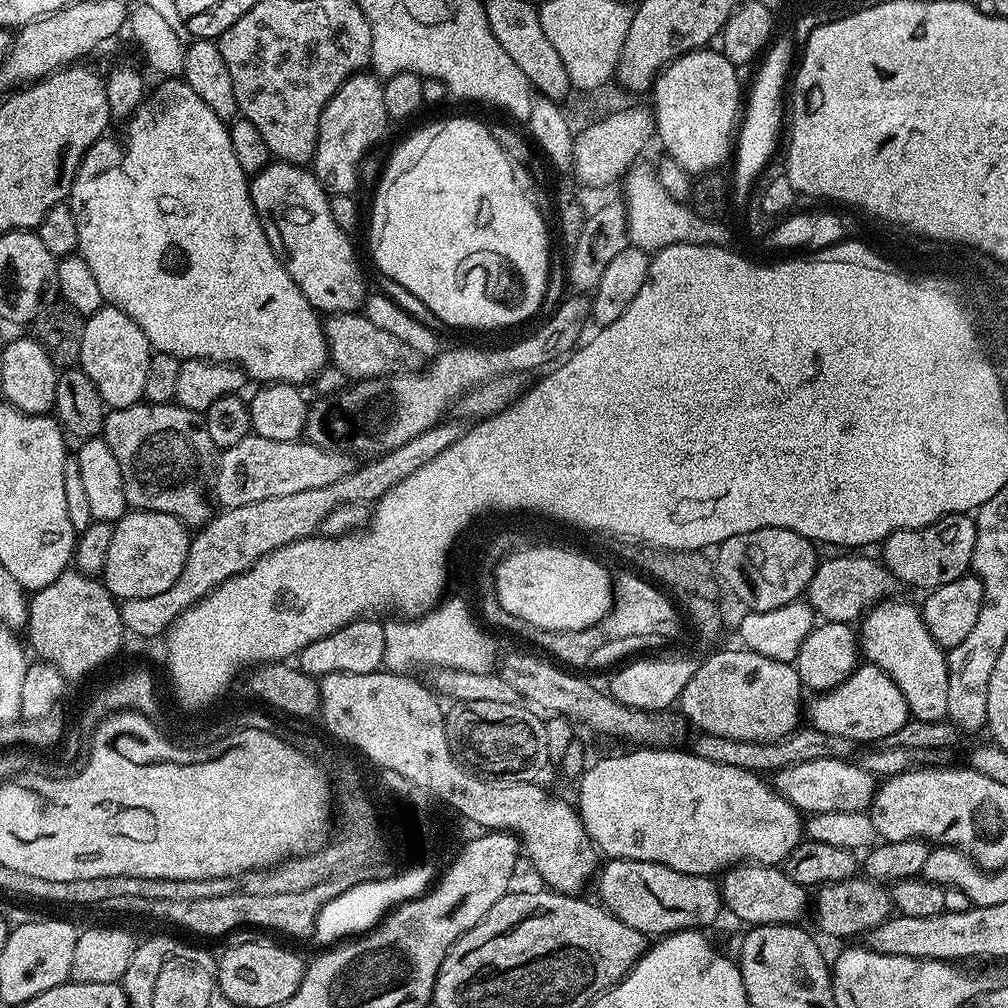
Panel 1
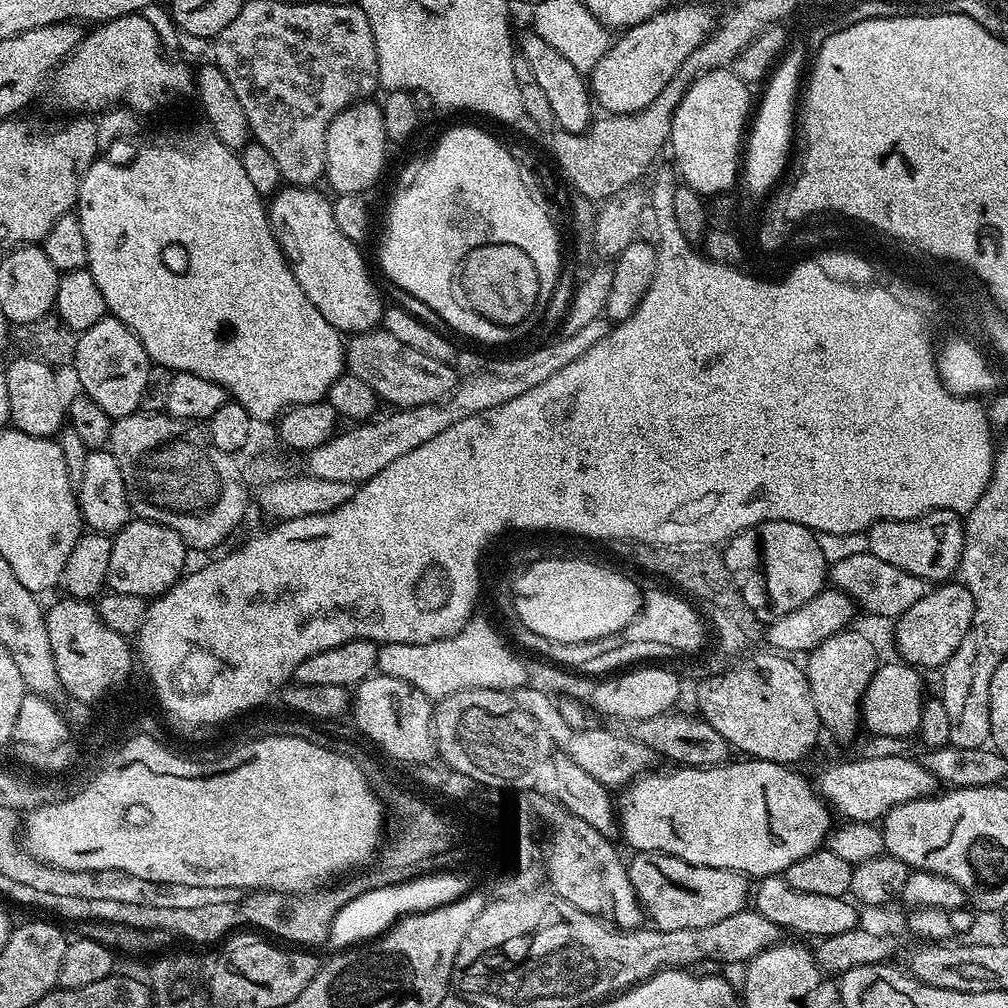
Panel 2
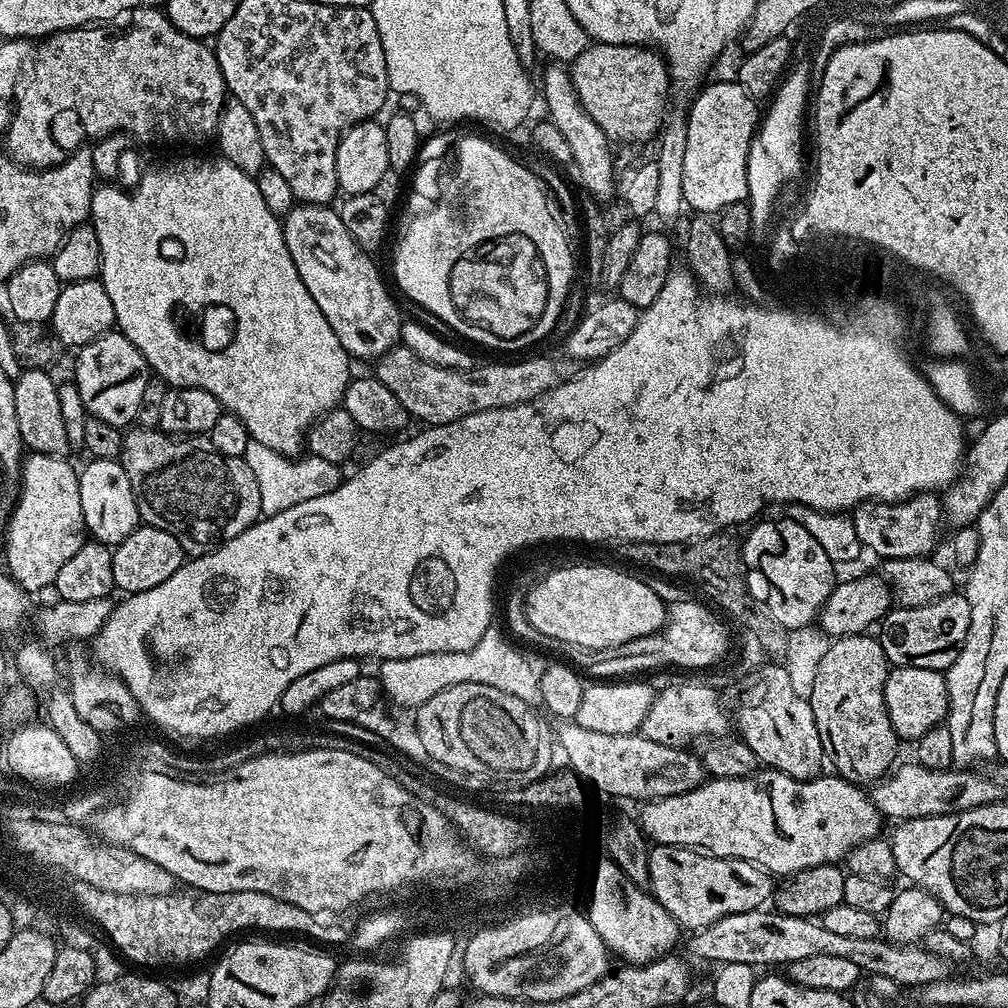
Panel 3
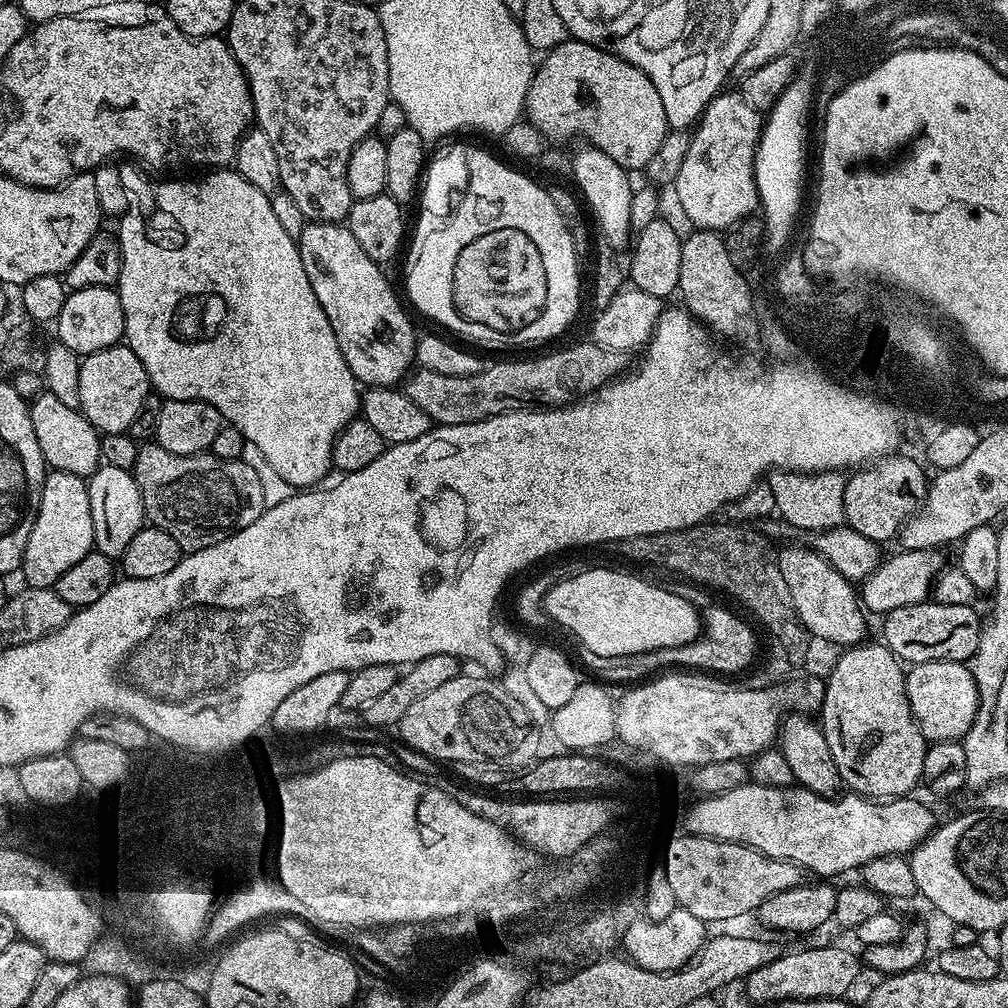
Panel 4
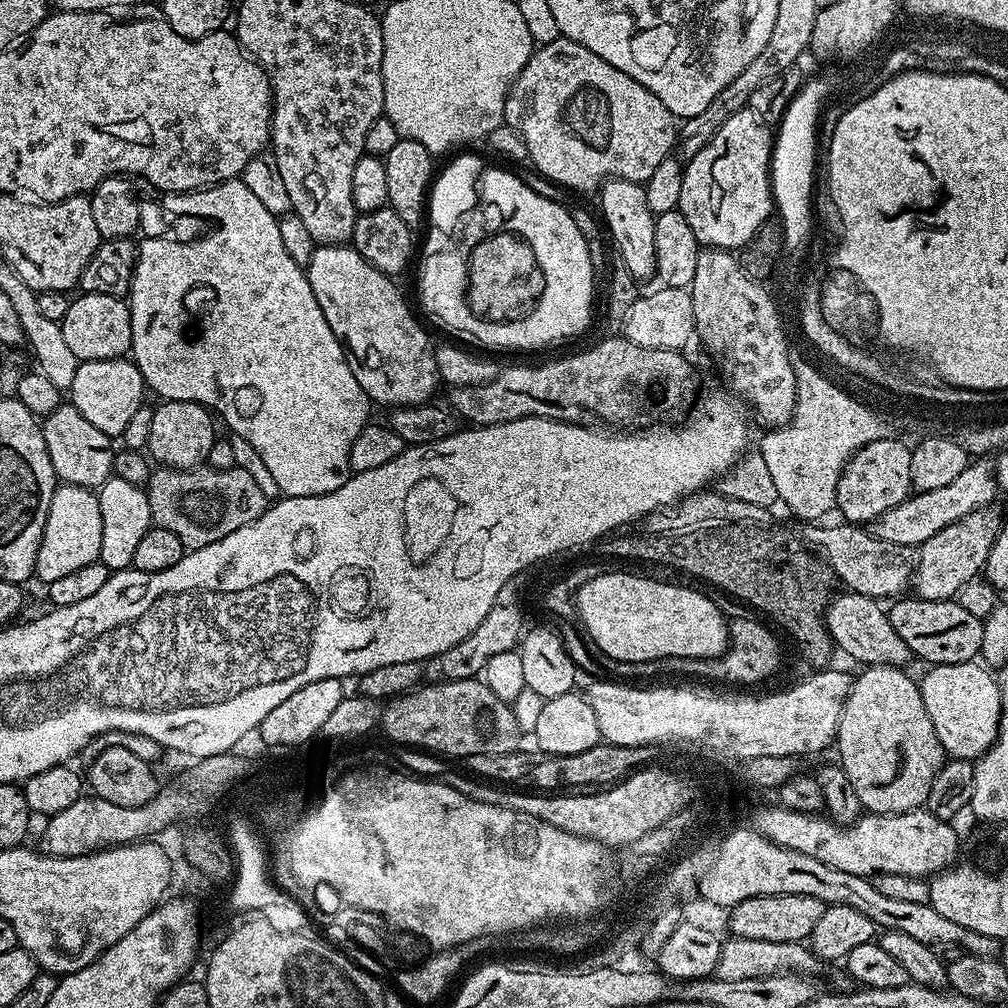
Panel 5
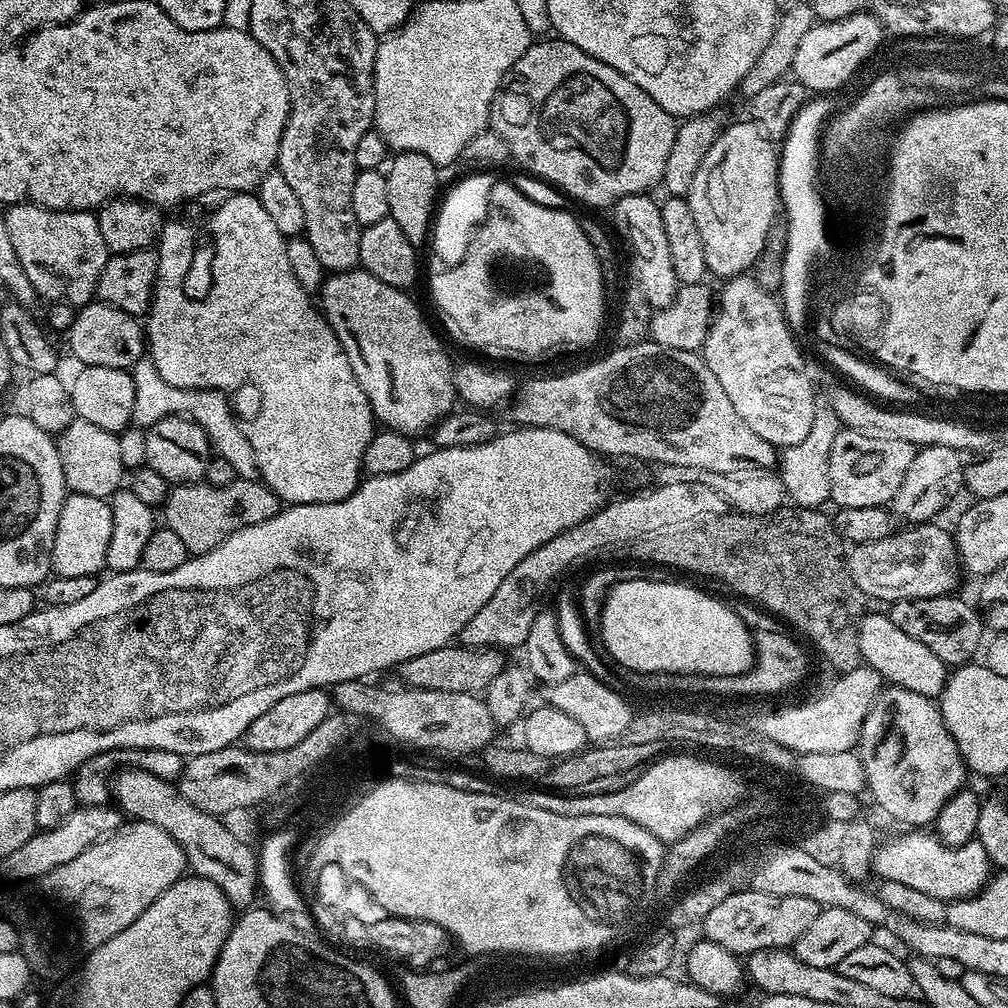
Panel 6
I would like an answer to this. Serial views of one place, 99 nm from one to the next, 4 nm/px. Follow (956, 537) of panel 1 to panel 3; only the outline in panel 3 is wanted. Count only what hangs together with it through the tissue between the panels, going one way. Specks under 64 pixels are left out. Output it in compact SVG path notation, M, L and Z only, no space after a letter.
M920 492L917 496L909 497L899 502L881 502L870 500L867 504L861 504L851 513L854 522L854 530L858 530L858 538L865 549L868 548L874 555L884 560L901 560L902 558L914 558L915 556L928 556L931 548L935 546L936 539L940 536L940 520L945 519L942 500L937 493Z

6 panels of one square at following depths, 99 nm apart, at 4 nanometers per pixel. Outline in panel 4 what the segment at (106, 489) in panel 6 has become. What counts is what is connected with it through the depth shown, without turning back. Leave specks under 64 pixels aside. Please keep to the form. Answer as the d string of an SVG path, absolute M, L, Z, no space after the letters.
M44 390L30 400L28 413L30 422L34 422L34 438L38 438L38 450L42 450L42 458L49 469L85 478L95 474L102 463L101 433L96 431L79 408L65 406L59 398L54 398L54 394Z

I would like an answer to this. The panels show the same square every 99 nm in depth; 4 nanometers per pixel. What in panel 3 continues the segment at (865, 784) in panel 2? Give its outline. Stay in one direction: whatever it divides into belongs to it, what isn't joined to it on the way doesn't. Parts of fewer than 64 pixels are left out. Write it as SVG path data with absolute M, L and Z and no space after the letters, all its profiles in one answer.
M918 762L912 764L901 763L899 766L893 767L888 775L875 781L871 785L870 795L874 806L881 812L883 817L892 819L892 822L902 820L913 820L914 818L922 818L923 816L949 816L955 812L965 812L966 810L974 810L978 806L986 806L987 804L999 804L1005 799L1005 785L991 775L979 776L976 770L961 770L955 766L945 768L944 770L930 770L926 766L922 766Z

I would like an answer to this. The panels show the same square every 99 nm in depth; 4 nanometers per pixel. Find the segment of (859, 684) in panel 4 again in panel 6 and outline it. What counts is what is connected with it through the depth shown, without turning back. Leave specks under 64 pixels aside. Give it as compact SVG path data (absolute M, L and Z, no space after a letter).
M888 686L881 691L880 695L876 697L872 703L872 709L866 714L864 725L860 727L860 739L858 741L858 755L862 766L864 767L864 783L867 791L872 791L872 796L876 799L876 804L888 816L893 816L900 824L908 824L904 826L928 826L935 821L936 816L942 810L942 806L946 806L946 802L950 797L965 787L966 780L966 765L962 754L958 750L958 746L954 742L954 738L950 734L950 730L946 726L946 722L942 718L937 701L928 696L914 694L912 690L905 688L898 688L895 686Z

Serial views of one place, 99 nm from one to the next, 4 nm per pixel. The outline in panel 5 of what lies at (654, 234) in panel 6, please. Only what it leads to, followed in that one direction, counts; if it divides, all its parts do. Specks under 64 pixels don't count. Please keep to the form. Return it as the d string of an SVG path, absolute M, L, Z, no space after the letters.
M605 180L598 189L599 196L601 212L599 212L599 215L602 217L602 224L606 229L607 235L610 237L610 240L610 235L612 235L612 240L616 243L617 250L620 251L620 256L618 256L619 263L624 264L626 270L630 270L630 274L637 282L644 282L644 280L648 279L651 281L656 275L656 255L654 254L654 226L656 225L656 217L652 215L652 211L646 206L644 185L635 184L629 180Z

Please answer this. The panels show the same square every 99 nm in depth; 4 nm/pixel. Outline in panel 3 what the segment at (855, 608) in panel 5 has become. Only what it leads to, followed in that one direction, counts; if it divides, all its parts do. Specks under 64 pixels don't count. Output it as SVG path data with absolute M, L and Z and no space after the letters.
M790 518L783 519L761 519L753 523L747 529L748 541L743 541L742 552L747 559L749 556L760 563L760 572L768 583L766 608L771 617L789 630L806 628L819 617L822 606L836 587L838 568L806 526Z

